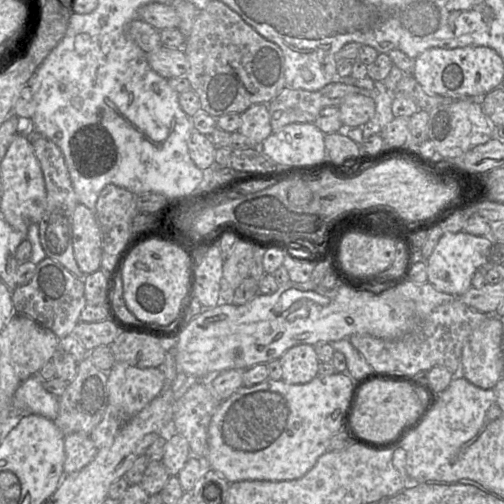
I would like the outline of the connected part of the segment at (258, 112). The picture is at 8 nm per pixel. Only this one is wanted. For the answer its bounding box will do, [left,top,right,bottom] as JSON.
[239,104,273,146]

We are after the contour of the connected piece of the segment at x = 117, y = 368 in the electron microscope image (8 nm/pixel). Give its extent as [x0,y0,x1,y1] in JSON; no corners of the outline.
[89,362,165,449]

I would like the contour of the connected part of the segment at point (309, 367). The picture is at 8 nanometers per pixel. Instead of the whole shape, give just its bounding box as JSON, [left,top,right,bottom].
[281,344,319,384]

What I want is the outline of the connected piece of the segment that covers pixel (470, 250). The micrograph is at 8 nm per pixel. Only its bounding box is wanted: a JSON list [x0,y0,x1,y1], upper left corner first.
[427,231,492,297]

